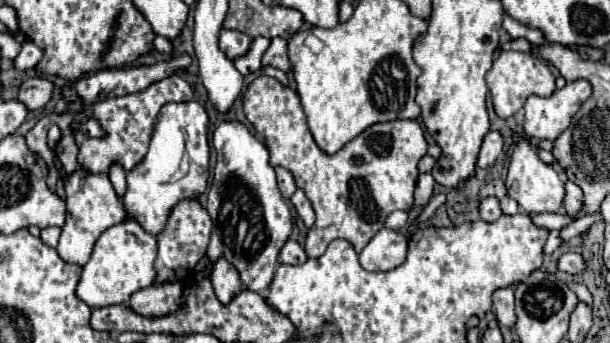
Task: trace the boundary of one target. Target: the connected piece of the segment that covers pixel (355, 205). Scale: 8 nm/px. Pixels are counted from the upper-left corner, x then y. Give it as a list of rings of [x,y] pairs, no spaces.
[[[258,75],[246,85],[242,103],[246,119],[268,145],[270,165],[286,167],[316,211],[316,223],[308,231],[304,245],[308,257],[320,257],[334,239],[352,241],[354,249],[360,253],[384,227],[384,221],[392,211],[412,209],[418,161],[428,151],[428,143],[418,121],[396,119],[370,125],[360,133],[360,137],[348,141],[344,149],[328,155],[316,145],[306,125],[300,97],[292,87],[282,85],[274,77]]]

